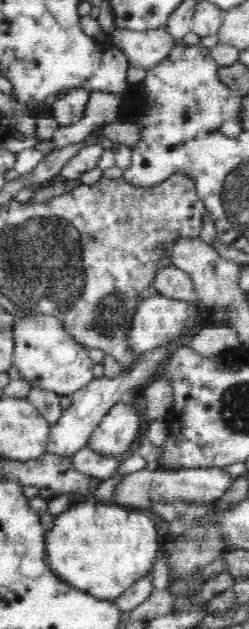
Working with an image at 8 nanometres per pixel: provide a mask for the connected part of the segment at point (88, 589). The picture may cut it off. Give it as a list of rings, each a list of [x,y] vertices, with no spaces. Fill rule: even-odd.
[[[91,500],[74,503],[68,511],[55,518],[54,527],[48,531],[48,562],[52,571],[67,584],[94,598],[115,601],[126,594],[138,580],[152,574],[154,560],[163,554],[158,544],[156,527],[159,520],[146,518],[146,512],[134,512],[118,505],[103,505]]]

